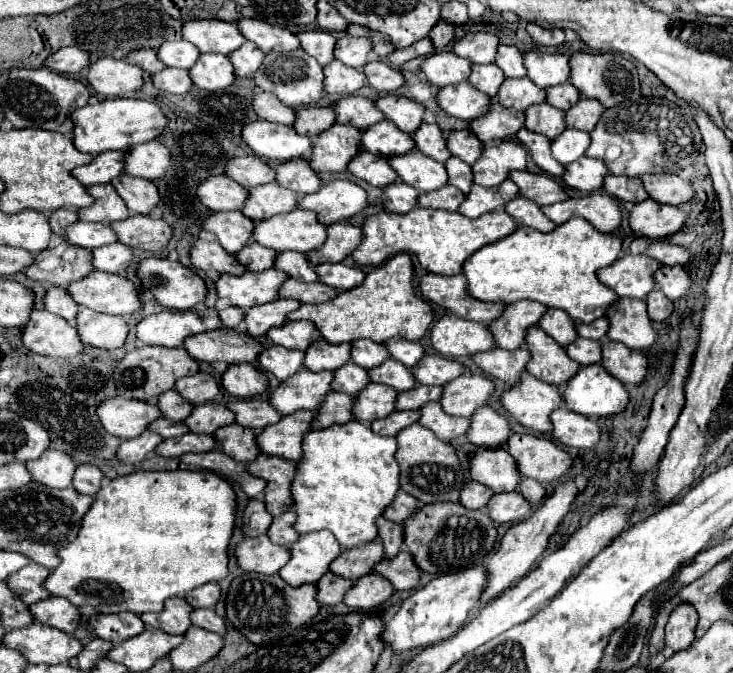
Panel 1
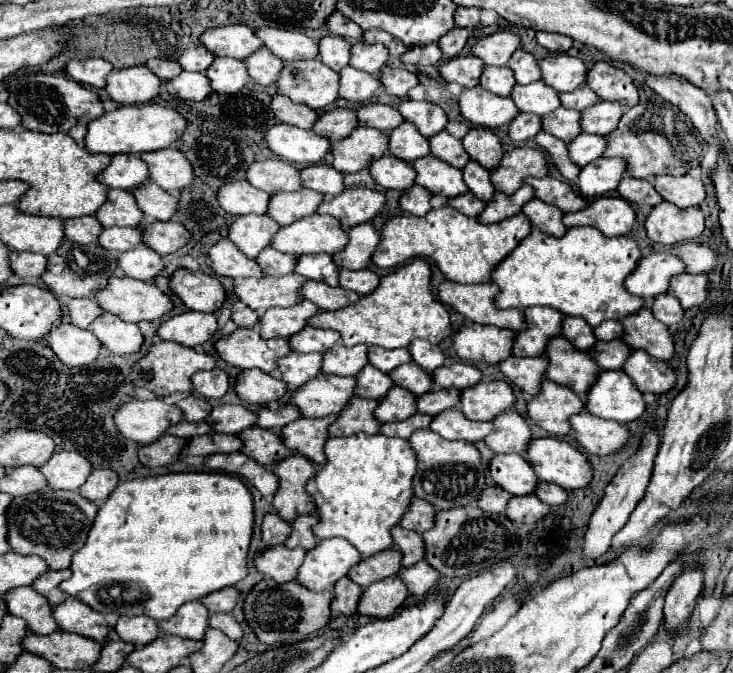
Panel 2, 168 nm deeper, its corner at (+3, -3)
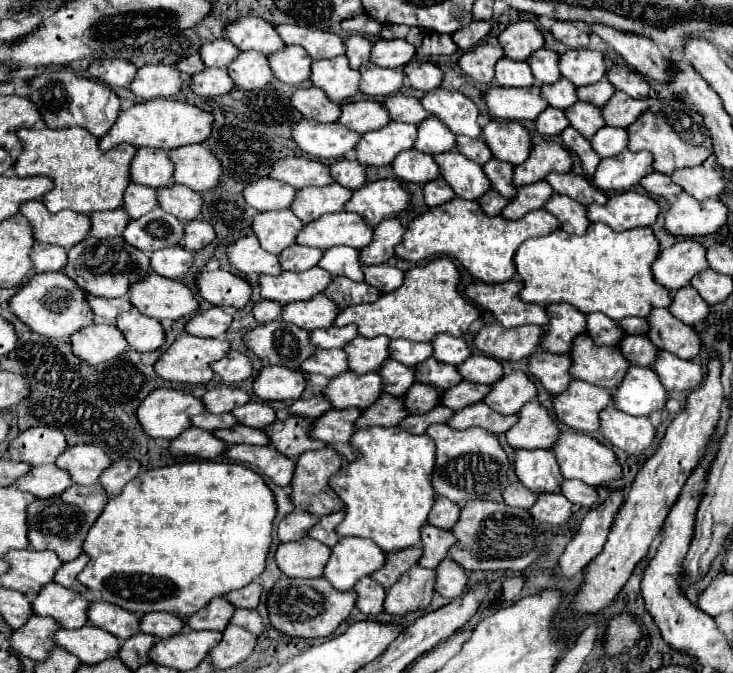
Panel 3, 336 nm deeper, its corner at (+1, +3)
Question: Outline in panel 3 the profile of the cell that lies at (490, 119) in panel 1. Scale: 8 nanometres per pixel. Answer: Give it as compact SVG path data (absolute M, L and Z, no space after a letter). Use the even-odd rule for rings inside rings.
M548 106L546 112L542 112L542 116L538 116L538 120L534 124L536 124L536 132L540 132L544 136L554 136L568 126L568 120L562 110Z

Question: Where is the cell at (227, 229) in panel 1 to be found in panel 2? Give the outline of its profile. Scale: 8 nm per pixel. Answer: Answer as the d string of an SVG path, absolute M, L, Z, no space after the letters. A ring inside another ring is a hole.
M248 214L248 216L238 216L232 224L232 230L228 238L240 246L248 258L256 258L264 248L270 246L274 234L280 230L278 222L272 220L270 216L258 216L258 214Z

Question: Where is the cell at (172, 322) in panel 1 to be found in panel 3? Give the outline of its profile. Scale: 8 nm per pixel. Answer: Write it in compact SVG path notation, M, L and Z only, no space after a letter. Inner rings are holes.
M212 306L206 312L194 314L184 324L184 332L190 334L190 336L200 336L200 338L218 338L218 336L222 336L226 332L230 322L232 322L230 314L226 314L218 306Z

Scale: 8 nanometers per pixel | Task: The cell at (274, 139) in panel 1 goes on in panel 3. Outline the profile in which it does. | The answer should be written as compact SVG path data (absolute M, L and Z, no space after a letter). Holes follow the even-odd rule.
M304 118L292 128L292 140L296 146L318 160L342 158L346 152L354 150L358 138L360 134L342 124L318 124Z

